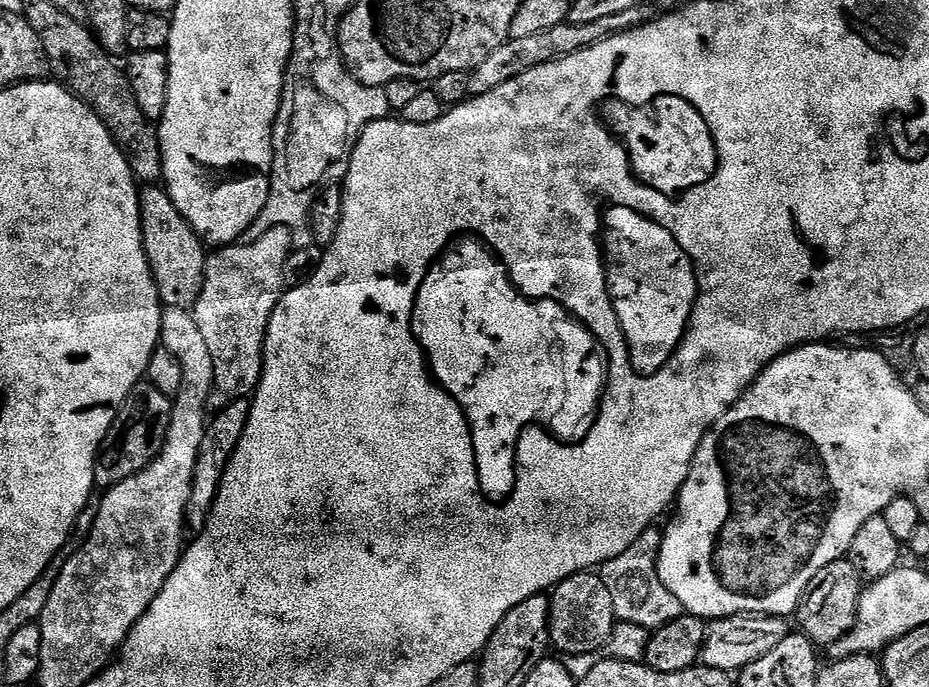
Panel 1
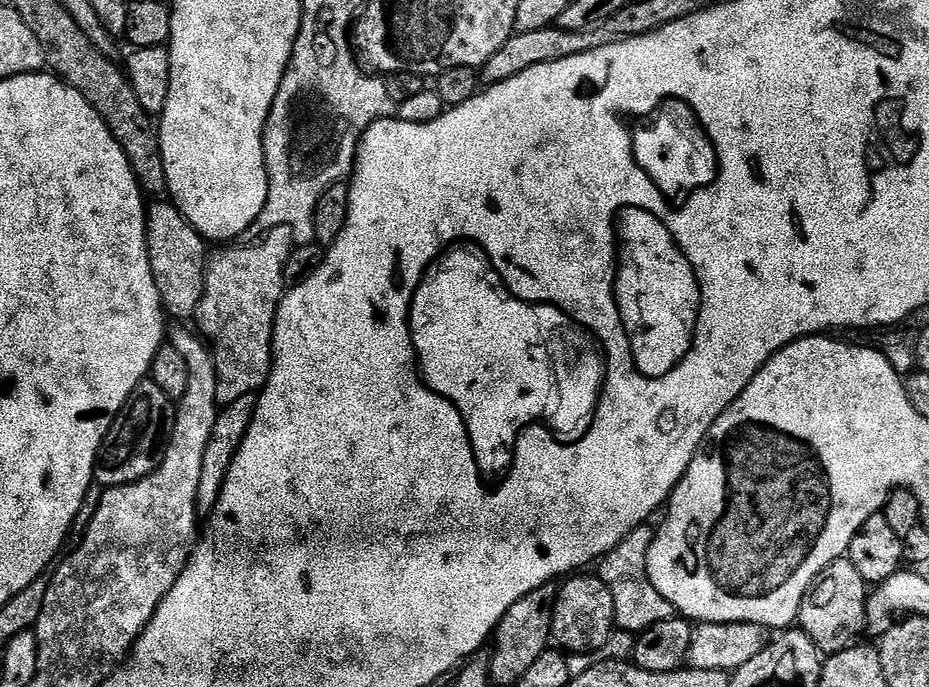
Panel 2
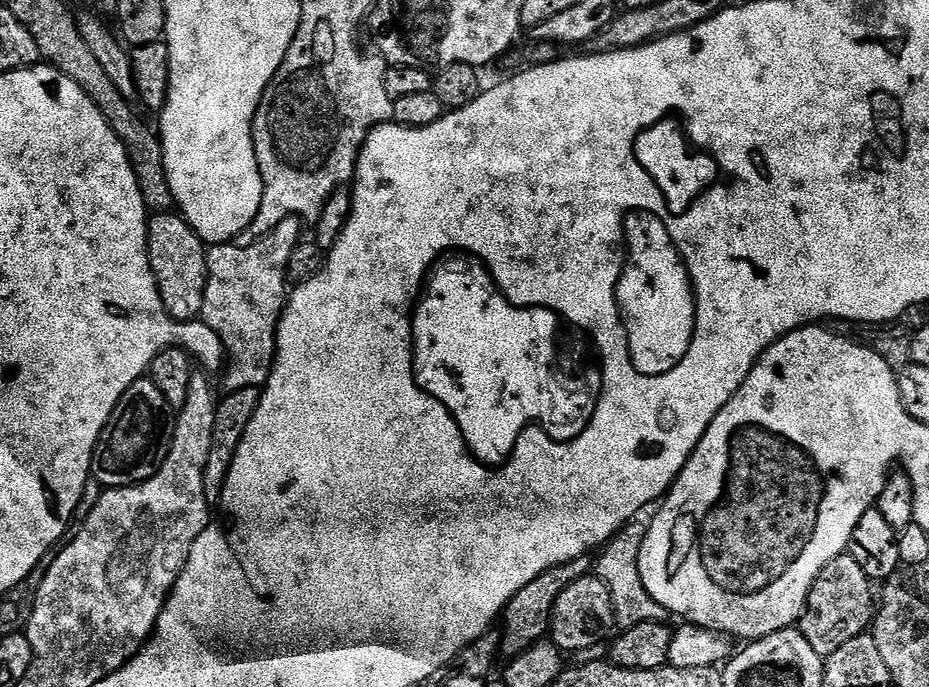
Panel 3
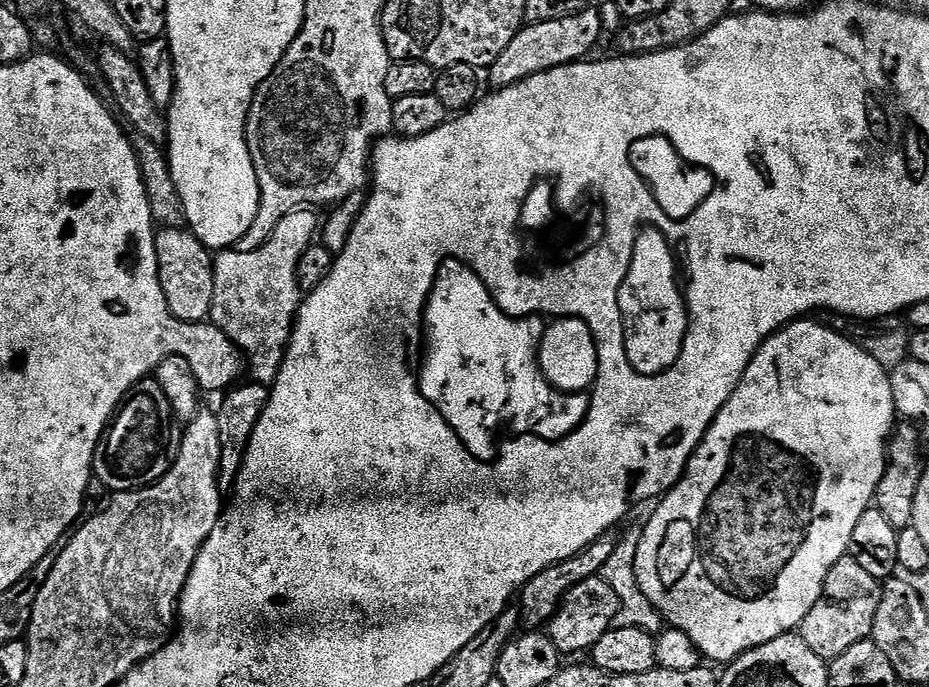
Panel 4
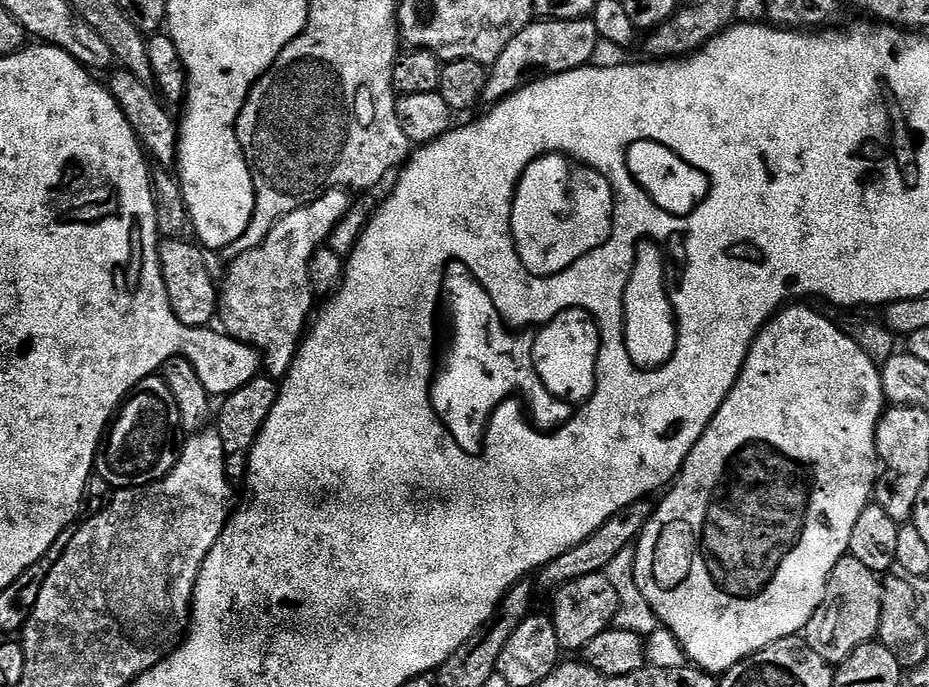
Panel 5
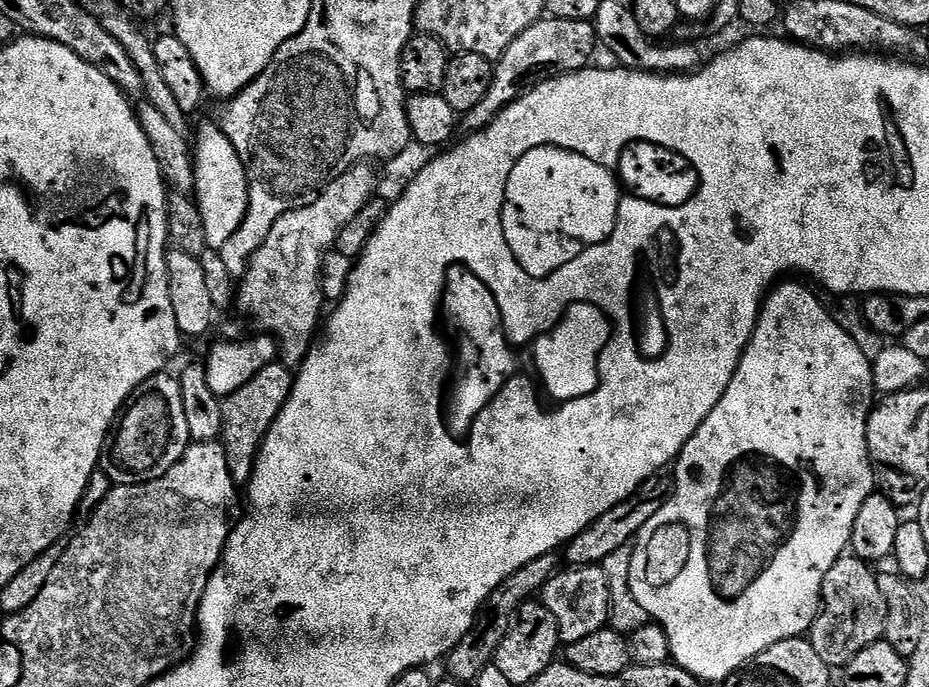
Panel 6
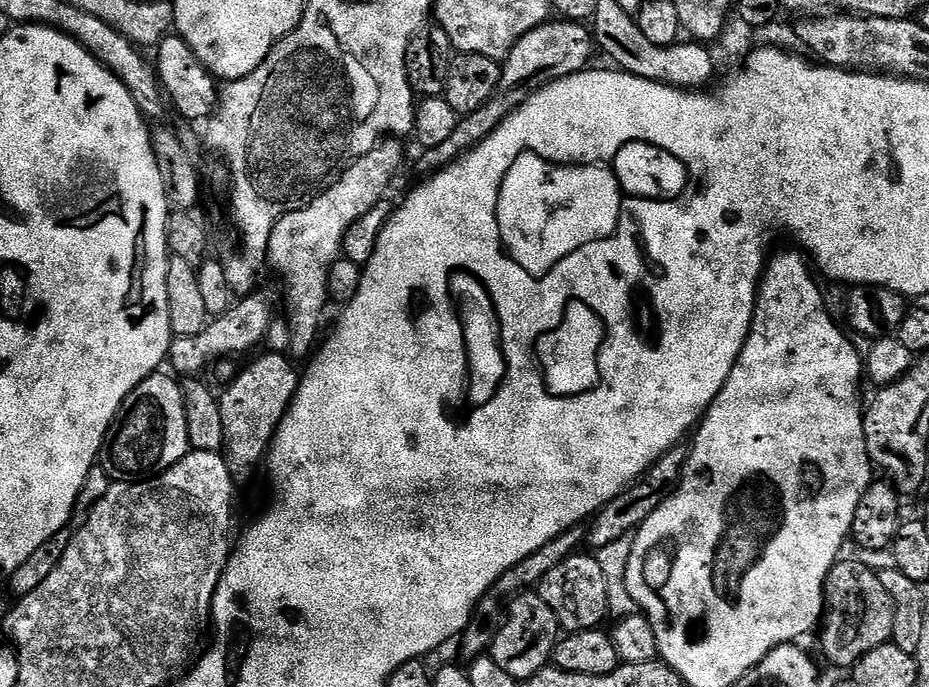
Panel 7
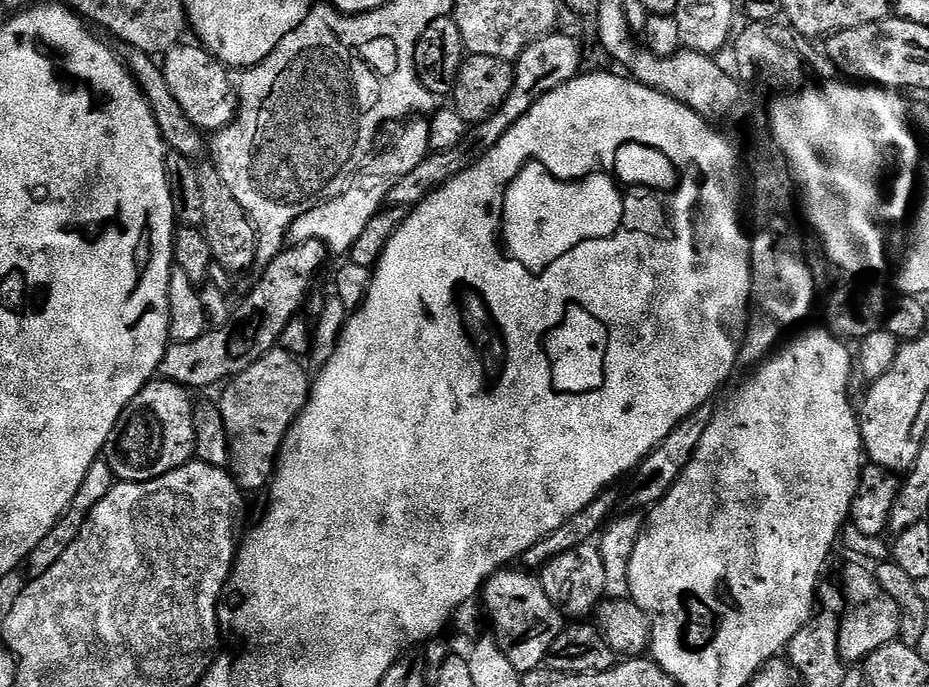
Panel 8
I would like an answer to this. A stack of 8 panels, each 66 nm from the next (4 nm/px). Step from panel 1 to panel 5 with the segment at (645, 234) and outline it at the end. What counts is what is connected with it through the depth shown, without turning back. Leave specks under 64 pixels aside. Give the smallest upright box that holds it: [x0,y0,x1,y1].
[625,244,676,369]

